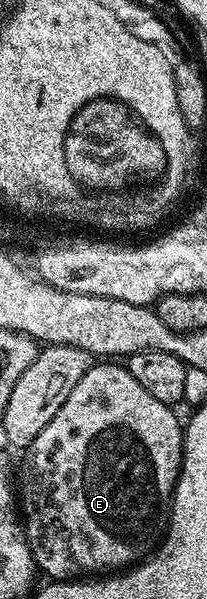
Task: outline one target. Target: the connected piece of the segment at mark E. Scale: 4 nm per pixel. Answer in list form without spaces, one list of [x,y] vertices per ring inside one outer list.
[[[92,365],[81,377],[81,381],[69,393],[65,405],[53,417],[36,437],[29,448],[31,454],[31,468],[27,475],[27,492],[21,495],[21,511],[25,516],[25,534],[27,543],[31,546],[31,554],[35,556],[35,565],[40,572],[43,571],[51,581],[83,581],[86,575],[99,575],[102,571],[115,571],[118,567],[130,568],[140,561],[148,558],[151,546],[162,544],[168,530],[169,520],[172,516],[173,500],[176,496],[177,484],[184,468],[185,427],[174,415],[168,404],[157,401],[153,393],[149,393],[134,379],[126,366],[113,367],[105,372],[99,365]]]

